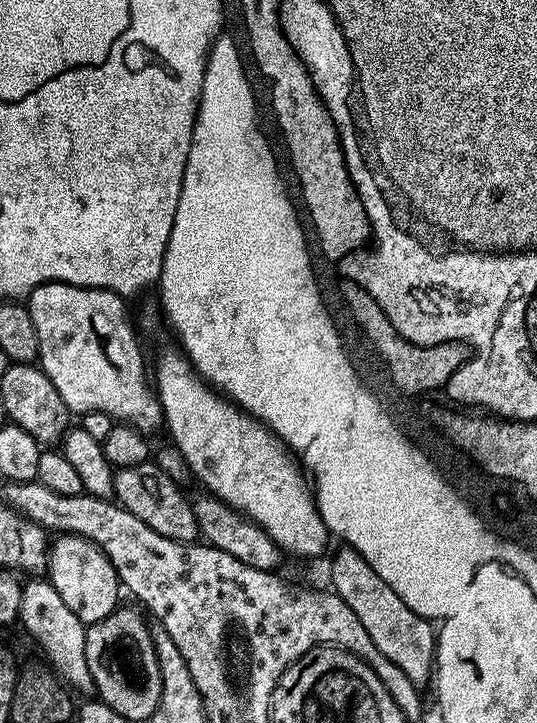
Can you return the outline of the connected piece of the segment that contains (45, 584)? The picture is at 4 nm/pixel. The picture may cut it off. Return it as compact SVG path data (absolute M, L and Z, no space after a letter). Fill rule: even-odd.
M32 578L23 585L22 606L20 607L19 623L40 643L45 652L47 663L51 665L57 676L64 681L69 689L77 693L93 691L90 678L90 666L86 666L86 625L76 617L74 610L62 602L58 590L44 578ZM77 688L77 689L76 689Z

